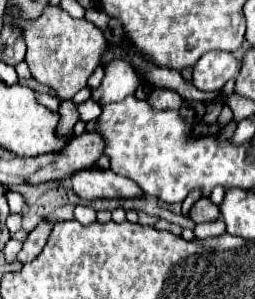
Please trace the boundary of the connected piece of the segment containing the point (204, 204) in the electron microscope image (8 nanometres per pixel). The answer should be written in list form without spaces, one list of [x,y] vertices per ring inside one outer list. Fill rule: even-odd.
[[[198,199],[190,209],[190,219],[194,223],[206,223],[220,219],[220,209],[210,199]]]

